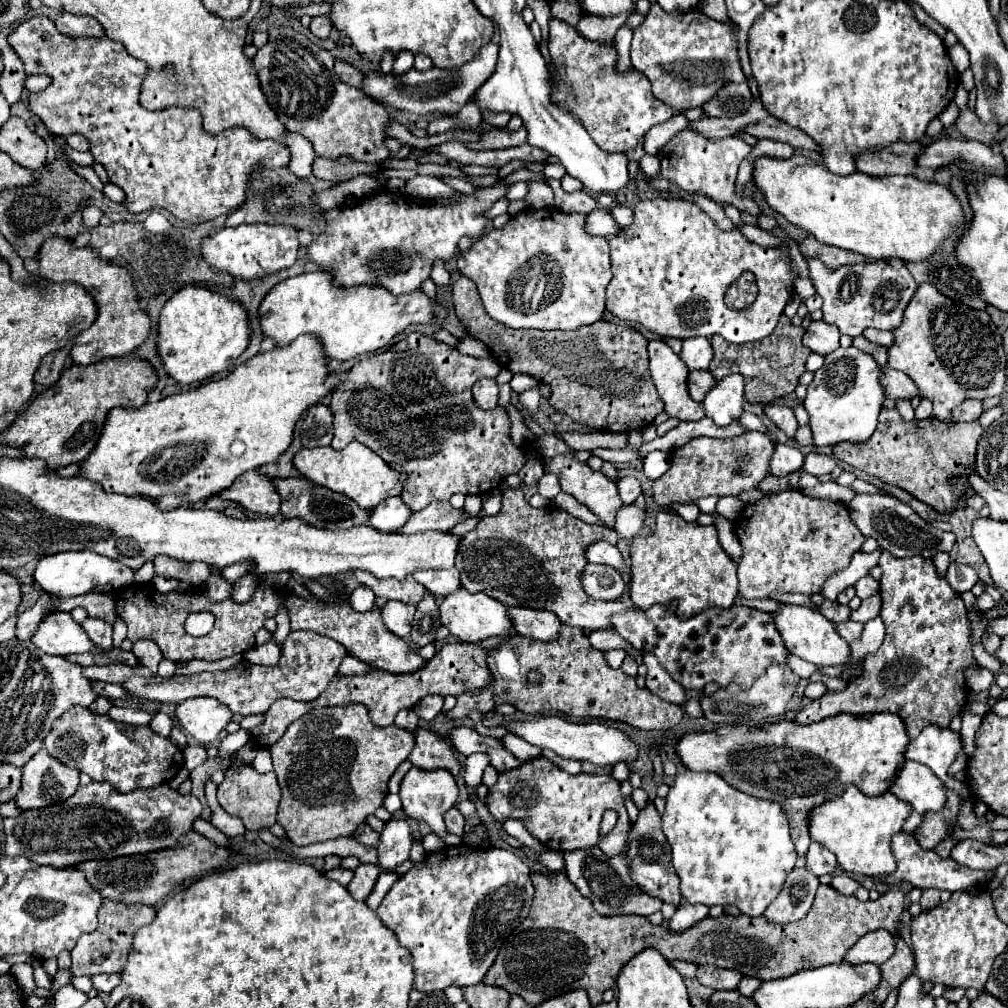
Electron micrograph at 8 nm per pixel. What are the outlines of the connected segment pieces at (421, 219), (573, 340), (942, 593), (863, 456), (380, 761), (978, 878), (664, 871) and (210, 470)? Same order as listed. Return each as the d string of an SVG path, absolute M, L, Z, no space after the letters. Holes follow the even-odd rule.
M497 179L489 187L477 187L473 193L455 193L449 201L433 205L407 203L407 199L389 191L367 195L357 203L323 213L325 231L307 245L307 259L317 263L321 271L331 273L335 287L379 285L395 293L395 297L413 293L429 279L437 259L447 263L455 257L461 237L481 237L485 233L485 211L505 197L509 187L507 179Z
M461 277L453 285L453 307L457 317L463 321L469 335L483 341L491 357L497 363L513 373L527 373L541 383L551 387L551 407L569 415L577 423L585 425L591 431L613 431L613 433L631 433L645 429L653 423L653 419L663 411L663 401L657 395L649 373L649 359L647 359L647 339L629 325L615 325L605 319L599 319L595 325L583 325L575 331L543 331L543 329L511 329L507 325L499 325L499 321L491 321L487 317L481 297L477 293L475 283L467 277Z
M881 553L879 567L883 571L881 575L881 613L887 633L883 645L865 657L863 663L863 675L855 681L851 681L841 693L827 691L823 697L811 701L805 705L797 715L795 723L809 725L839 713L851 713L851 715L873 715L873 713L893 713L899 715L907 725L907 735L915 739L927 725L939 725L949 727L949 721L955 713L959 713L965 703L969 701L969 689L965 683L965 669L975 667L977 661L973 657L973 643L971 643L971 621L967 617L963 599L957 591L951 589L947 583L947 577L937 573L937 567L933 559L925 557L905 557L897 559L891 553Z
M883 409L883 413L879 415L877 431L871 439L861 445L853 445L849 441L837 443L833 447L833 457L881 479L883 483L897 485L909 491L913 497L931 505L939 513L947 513L957 505L957 499L967 489L965 475L975 463L975 449L981 433L983 429L977 421L957 423L955 427L947 429L945 423L933 417L903 423L899 411ZM915 427L925 427L925 433L921 435Z
M341 705L341 707L323 707L323 709L313 709L309 711L307 715L303 715L301 721L295 721L287 727L285 735L269 747L271 751L271 757L273 757L273 771L277 775L277 781L279 781L279 787L281 787L281 803L279 803L279 813L277 813L277 823L285 829L287 837L299 845L299 847L305 847L305 845L313 845L313 843L321 843L321 841L329 841L329 839L337 839L337 837L351 837L353 831L363 825L367 821L369 815L375 813L377 807L383 805L383 799L387 795L387 781L389 777L395 773L395 769L399 767L399 763L403 763L411 749L415 745L415 735L411 731L405 731L405 729L399 729L395 725L391 727L375 727L371 721L369 721L369 715L367 715L367 709L363 705Z
M903 831L903 833L897 833L897 835L893 837L891 847L893 847L893 853L895 853L895 857L897 857L897 869L895 869L895 873L891 873L891 875L887 875L887 877L879 877L879 879L883 879L885 883L909 881L913 887L919 887L919 889L929 889L929 887L933 887L933 889L941 889L941 891L951 891L951 893L955 893L955 891L967 891L967 889L971 889L971 887L975 887L975 885L979 885L979 883L983 883L983 881L989 885L989 883L995 879L995 875L989 873L989 871L971 871L971 869L967 869L967 867L955 863L951 857L949 857L949 859L941 859L935 851L925 851L925 849L915 841L915 837L909 835L909 833L905 833L905 831Z
M647 801L643 809L639 809L637 821L631 825L627 833L629 849L623 853L629 869L631 869L631 879L639 889L649 893L651 897L657 897L665 903L679 905L681 903L681 893L679 893L679 877L671 865L671 849L667 845L667 839L661 831L661 817L653 805L653 801Z
M301 335L291 345L251 357L217 381L155 403L145 403L139 409L111 409L99 435L99 443L95 443L91 455L79 465L79 477L97 481L103 489L115 493L149 497L159 509L177 509L185 503L209 499L225 491L239 475L277 461L289 447L301 413L327 395L327 375L329 371L319 341L313 335Z

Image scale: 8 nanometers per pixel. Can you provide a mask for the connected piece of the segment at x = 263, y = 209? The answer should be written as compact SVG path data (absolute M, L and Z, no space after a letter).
M287 169L267 171L261 175L257 175L255 181L251 181L251 189L249 189L249 197L247 197L245 205L241 205L231 215L227 215L225 227L235 227L241 223L287 223L295 229L305 229L311 235L319 233L323 229L323 223L319 223L321 209L311 203L313 189L309 185L305 185L301 179L293 177Z

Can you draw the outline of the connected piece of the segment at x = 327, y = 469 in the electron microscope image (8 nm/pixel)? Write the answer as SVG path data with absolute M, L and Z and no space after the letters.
M349 443L345 449L335 451L333 447L317 447L317 449L301 449L293 459L297 471L313 481L315 485L327 487L335 493L343 493L351 497L359 507L373 509L379 501L399 495L403 485L407 483L407 475L391 469L377 453L367 449L363 443Z

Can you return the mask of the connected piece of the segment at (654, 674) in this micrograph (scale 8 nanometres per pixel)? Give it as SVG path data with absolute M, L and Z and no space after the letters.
M644 652L643 663L647 665L647 689L655 693L663 701L671 701L675 705L685 705L685 689L671 679L671 675L661 667L661 663L653 657L652 653Z

